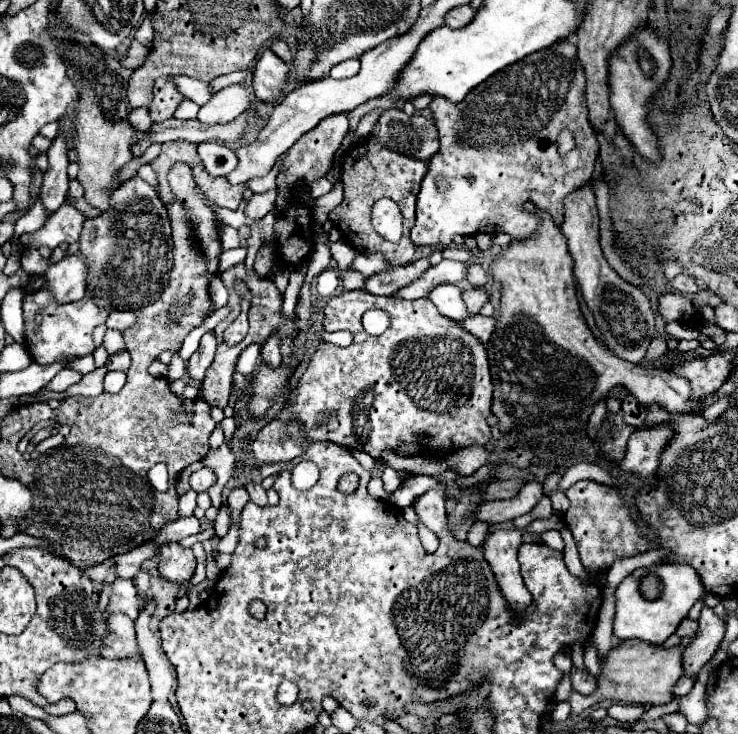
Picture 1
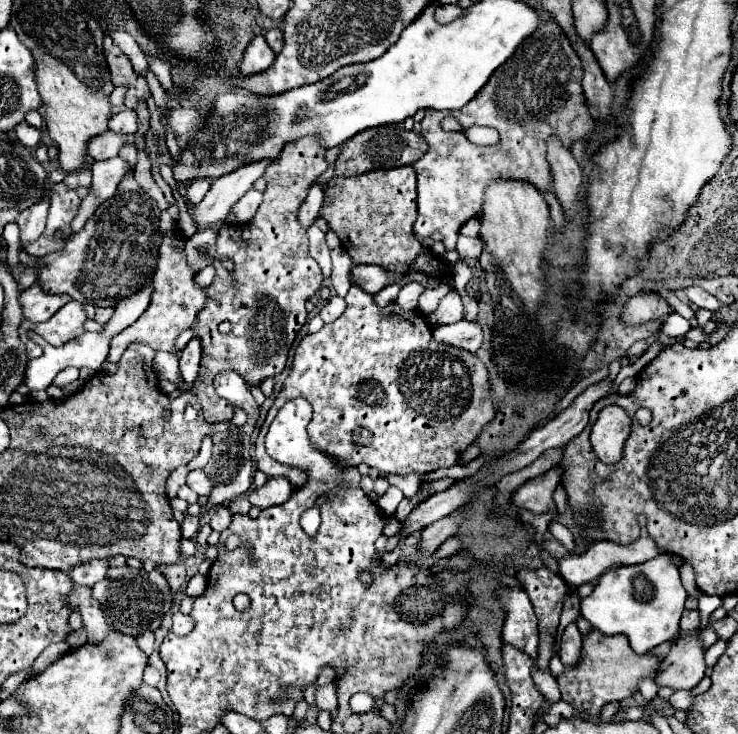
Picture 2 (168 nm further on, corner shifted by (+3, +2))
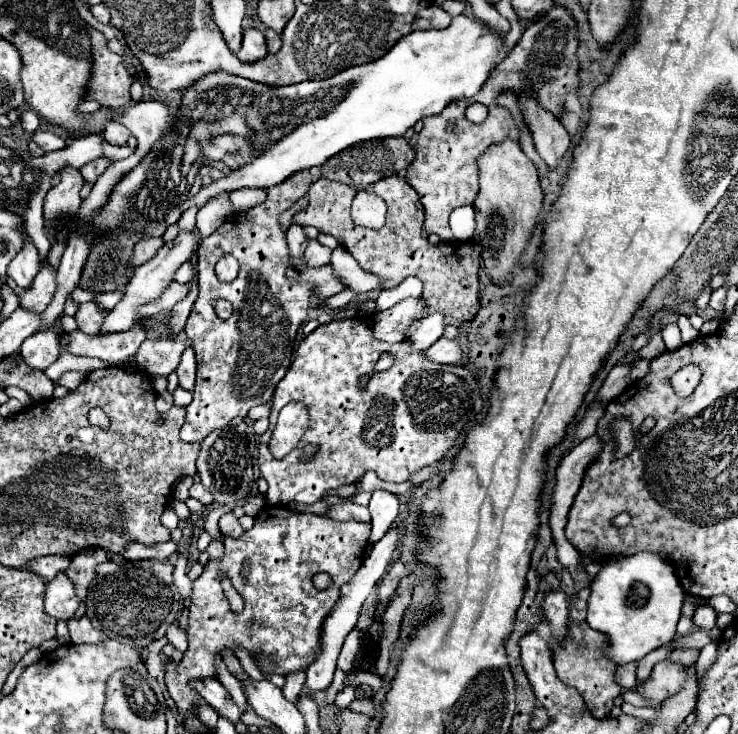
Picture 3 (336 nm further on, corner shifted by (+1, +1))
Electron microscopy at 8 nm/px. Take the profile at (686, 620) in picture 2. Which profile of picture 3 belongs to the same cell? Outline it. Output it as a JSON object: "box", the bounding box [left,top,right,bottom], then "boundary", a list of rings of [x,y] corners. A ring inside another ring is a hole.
{"box":[693,604,717,630],"boundary":[[[703,604],[703,606],[699,606],[699,608],[695,610],[695,614],[693,614],[693,624],[695,624],[697,628],[711,630],[711,628],[715,628],[715,618],[717,618],[717,612],[715,612],[711,606]]]}

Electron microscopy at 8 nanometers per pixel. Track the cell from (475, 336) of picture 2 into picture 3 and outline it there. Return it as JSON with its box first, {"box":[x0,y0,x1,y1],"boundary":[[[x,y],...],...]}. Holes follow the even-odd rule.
{"box":[427,338,465,364],"boundary":[[[439,338],[431,348],[427,348],[427,358],[435,360],[439,364],[459,364],[459,362],[463,362],[465,352],[463,352],[459,340]]]}

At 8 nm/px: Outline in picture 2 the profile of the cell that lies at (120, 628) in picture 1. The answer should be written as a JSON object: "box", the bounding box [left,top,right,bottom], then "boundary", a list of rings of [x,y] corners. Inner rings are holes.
{"box":[67,585,113,643],"boundary":[[[75,585],[75,589],[69,591],[67,605],[81,615],[81,619],[83,619],[83,623],[87,627],[89,643],[99,643],[101,639],[105,639],[113,631],[109,627],[109,621],[105,619],[105,613],[101,611],[99,603],[91,597],[89,587]]]}

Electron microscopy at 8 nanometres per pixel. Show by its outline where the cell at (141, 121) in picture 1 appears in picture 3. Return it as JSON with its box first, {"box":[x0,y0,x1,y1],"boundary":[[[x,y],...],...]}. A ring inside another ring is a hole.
{"box":[103,120,131,146],"boundary":[[[109,120],[107,126],[105,126],[105,130],[103,130],[103,136],[105,136],[107,142],[111,142],[111,144],[119,144],[119,146],[121,146],[121,144],[127,142],[127,138],[131,136],[131,132],[129,132],[129,128],[123,126],[121,122],[117,122],[117,120]]]}

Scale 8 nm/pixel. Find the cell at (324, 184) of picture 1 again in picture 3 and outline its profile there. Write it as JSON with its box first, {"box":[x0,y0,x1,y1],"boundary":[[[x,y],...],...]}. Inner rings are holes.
{"box":[287,224,309,258],"boundary":[[[291,224],[289,230],[287,230],[287,240],[289,240],[289,252],[291,252],[291,256],[295,256],[295,258],[303,256],[305,248],[307,248],[307,242],[309,242],[307,234],[303,232],[303,226]]]}

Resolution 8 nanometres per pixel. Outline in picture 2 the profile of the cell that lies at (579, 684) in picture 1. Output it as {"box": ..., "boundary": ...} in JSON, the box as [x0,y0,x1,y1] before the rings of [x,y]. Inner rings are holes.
{"box":[561,623,583,669],"boundary":[[[569,623],[565,629],[563,629],[563,635],[561,635],[561,661],[567,669],[575,667],[579,657],[581,657],[581,641],[583,641],[583,635],[581,631],[577,629],[575,623]]]}

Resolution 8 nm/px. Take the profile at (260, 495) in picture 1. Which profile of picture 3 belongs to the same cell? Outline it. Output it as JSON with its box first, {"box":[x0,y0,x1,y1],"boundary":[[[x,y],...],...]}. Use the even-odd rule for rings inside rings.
{"box":[219,512,245,538],"boundary":[[[227,512],[227,514],[223,514],[223,516],[219,518],[219,532],[221,532],[223,536],[239,538],[245,530],[241,528],[241,524],[239,524],[237,516],[235,516],[233,512]]]}

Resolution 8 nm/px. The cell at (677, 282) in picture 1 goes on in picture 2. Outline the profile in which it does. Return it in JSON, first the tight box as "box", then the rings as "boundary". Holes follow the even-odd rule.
{"box":[685,287,721,313],"boundary":[[[689,287],[689,289],[685,289],[685,295],[687,295],[687,299],[689,299],[691,303],[695,303],[697,307],[709,309],[711,313],[715,313],[715,311],[721,309],[721,301],[715,299],[713,295],[709,295],[709,293],[707,293],[705,289],[701,289],[701,287]]]}

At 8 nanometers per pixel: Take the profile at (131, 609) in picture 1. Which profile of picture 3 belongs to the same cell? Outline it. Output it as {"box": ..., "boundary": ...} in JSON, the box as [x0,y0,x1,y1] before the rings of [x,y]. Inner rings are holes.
{"box":[85,560,181,648],"boundary":[[[141,560],[141,562],[125,562],[125,564],[105,562],[97,568],[97,578],[93,580],[93,586],[87,592],[85,606],[91,624],[97,630],[101,630],[105,636],[123,640],[125,644],[135,644],[137,648],[145,648],[153,640],[159,640],[167,632],[171,622],[177,618],[181,596],[173,584],[173,566],[169,562],[159,562],[159,560]]]}

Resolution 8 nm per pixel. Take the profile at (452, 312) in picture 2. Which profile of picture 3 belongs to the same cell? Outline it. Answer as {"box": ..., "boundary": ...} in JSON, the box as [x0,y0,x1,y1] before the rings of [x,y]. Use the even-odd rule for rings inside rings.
{"box":[407,312,445,350],"boundary":[[[441,312],[429,314],[417,324],[411,324],[407,330],[407,338],[413,340],[415,350],[427,350],[435,340],[439,340],[445,332],[445,316]]]}

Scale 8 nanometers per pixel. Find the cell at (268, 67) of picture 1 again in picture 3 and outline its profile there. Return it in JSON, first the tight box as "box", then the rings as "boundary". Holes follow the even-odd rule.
{"box":[237,30,269,62],"boundary":[[[245,30],[243,32],[243,44],[241,44],[241,50],[237,52],[237,58],[241,62],[257,62],[261,58],[265,58],[269,52],[267,52],[267,46],[265,46],[265,36],[263,32],[259,30]]]}

